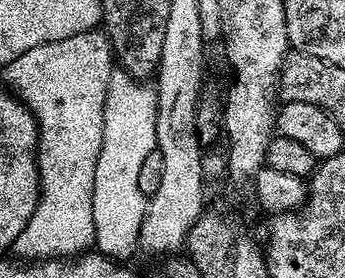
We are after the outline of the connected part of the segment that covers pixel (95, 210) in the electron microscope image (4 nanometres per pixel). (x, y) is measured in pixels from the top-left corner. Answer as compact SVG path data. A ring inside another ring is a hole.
M116 70L108 82L108 96L104 102L104 142L100 158L96 158L96 182L92 182L92 214L95 249L110 259L128 260L138 250L140 226L146 216L148 197L140 190L139 173L144 158L157 149L156 106L158 93L155 85L134 79L128 73Z

